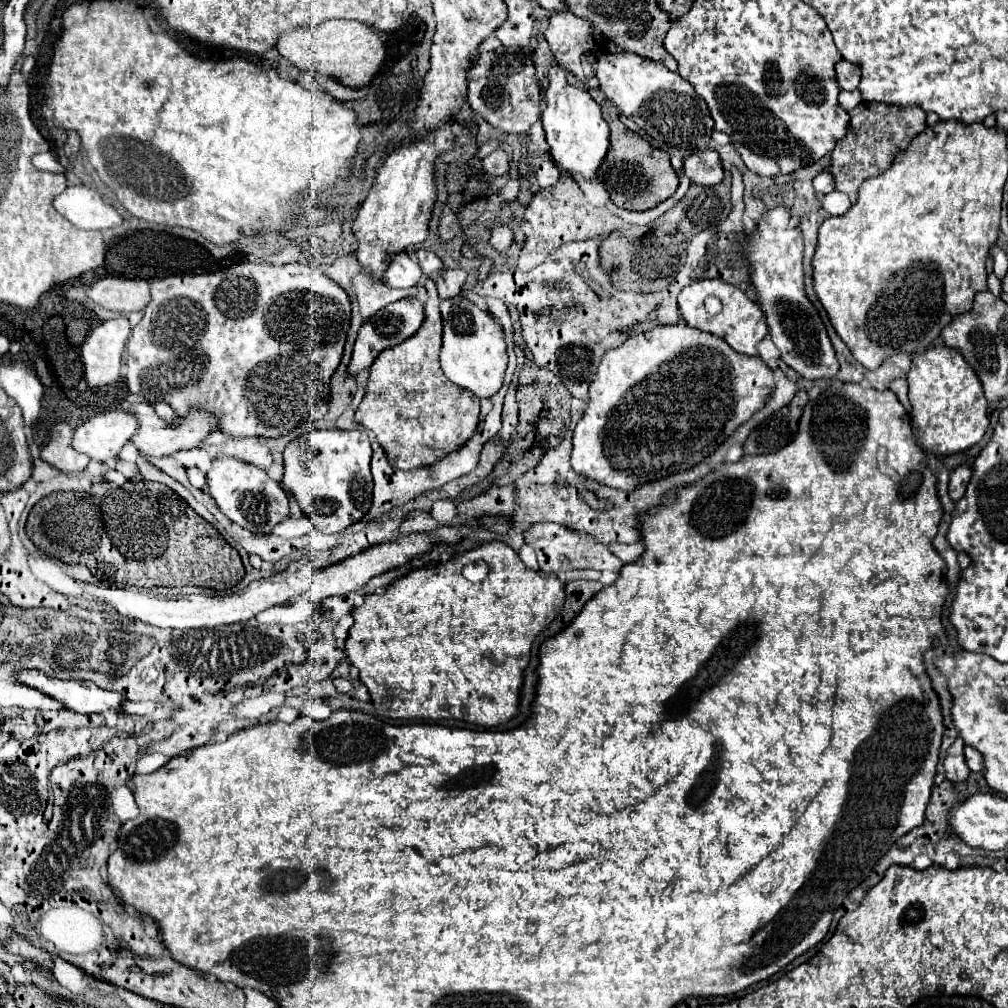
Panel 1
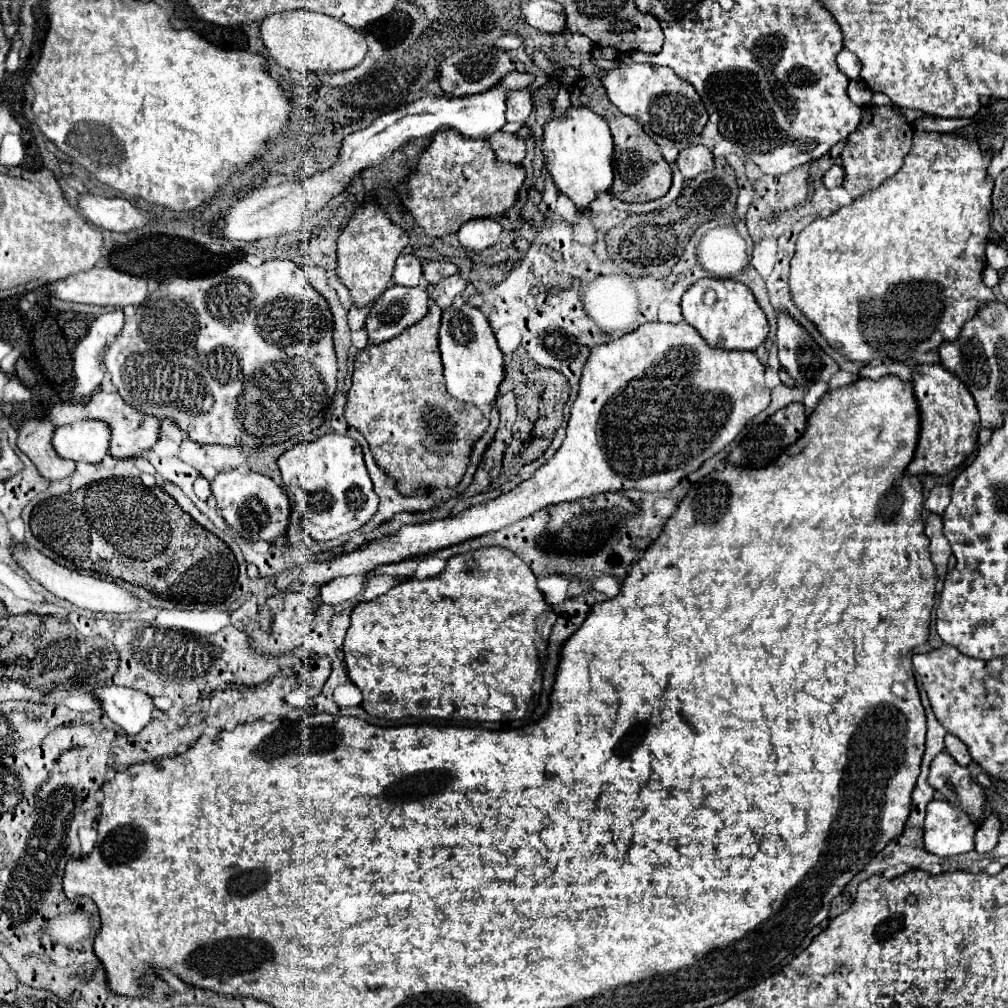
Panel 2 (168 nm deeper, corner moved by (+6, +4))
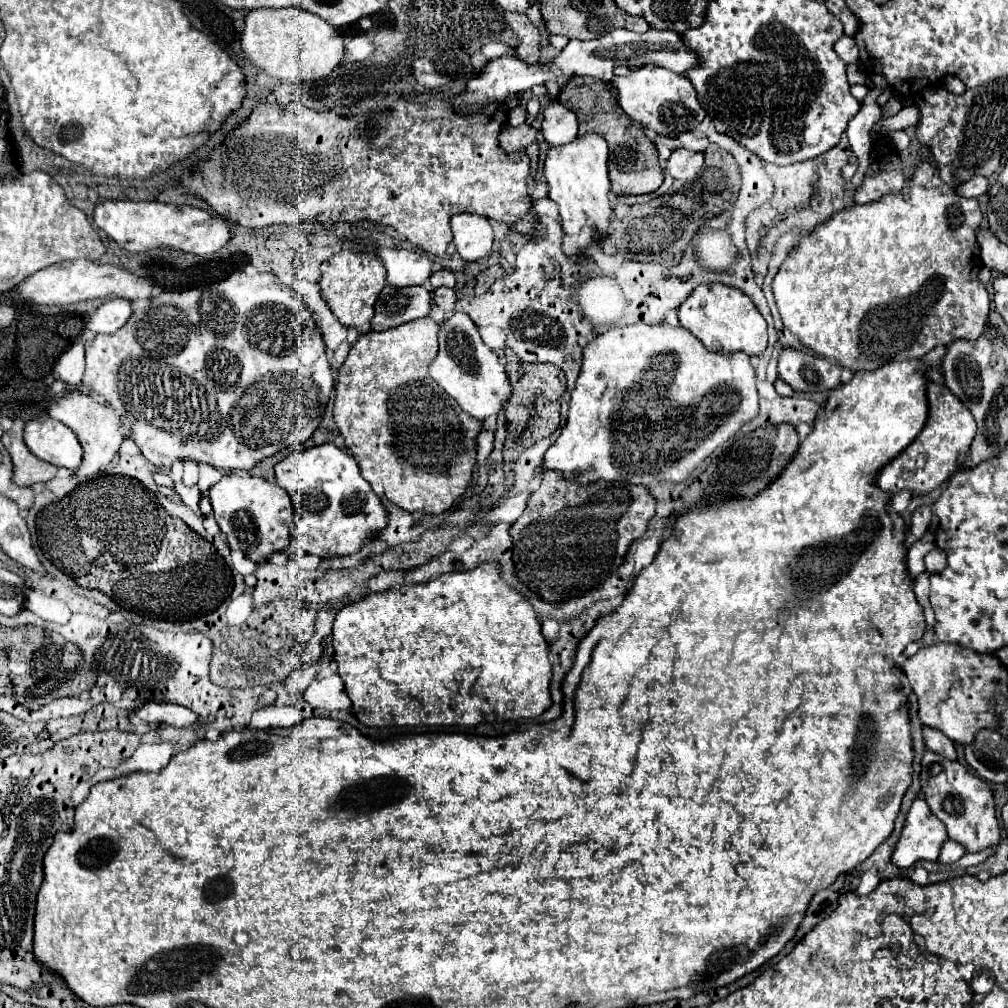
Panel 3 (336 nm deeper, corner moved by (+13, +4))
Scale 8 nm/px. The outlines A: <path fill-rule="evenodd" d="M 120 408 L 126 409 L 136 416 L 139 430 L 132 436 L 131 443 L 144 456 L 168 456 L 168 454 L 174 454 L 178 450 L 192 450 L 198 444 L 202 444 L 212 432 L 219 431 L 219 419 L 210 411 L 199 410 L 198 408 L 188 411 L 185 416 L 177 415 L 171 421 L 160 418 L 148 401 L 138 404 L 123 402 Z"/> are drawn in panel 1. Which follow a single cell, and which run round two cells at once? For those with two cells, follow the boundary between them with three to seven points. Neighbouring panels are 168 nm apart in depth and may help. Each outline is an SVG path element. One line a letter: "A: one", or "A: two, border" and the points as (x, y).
A: one

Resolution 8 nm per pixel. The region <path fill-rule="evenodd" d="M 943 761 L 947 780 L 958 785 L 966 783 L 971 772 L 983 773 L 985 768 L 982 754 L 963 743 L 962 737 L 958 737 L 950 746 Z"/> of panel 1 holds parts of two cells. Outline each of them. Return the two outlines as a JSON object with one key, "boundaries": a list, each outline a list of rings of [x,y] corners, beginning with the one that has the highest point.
{"boundaries":[[[[958,737],[956,741],[950,746],[947,752],[946,759],[943,760],[943,767],[945,768],[946,778],[951,783],[962,785],[966,783],[971,770],[967,768],[964,748],[967,745],[963,743],[962,737]]],[[[966,746],[964,748],[964,756],[967,768],[971,770],[971,772],[981,772],[984,771],[984,760],[982,754],[976,750],[974,747]]]]}

